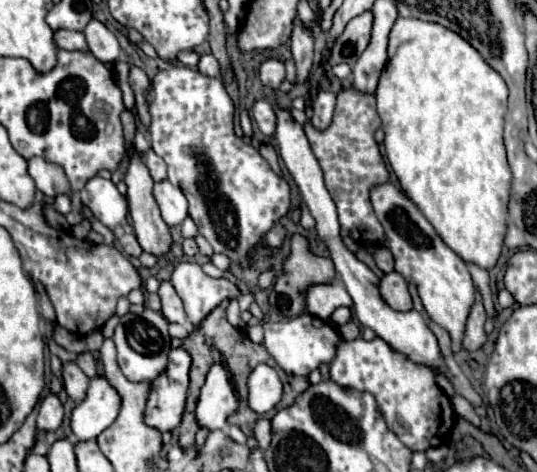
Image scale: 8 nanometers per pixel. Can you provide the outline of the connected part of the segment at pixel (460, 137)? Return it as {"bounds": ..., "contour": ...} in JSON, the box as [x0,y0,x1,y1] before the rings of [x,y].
{"bounds":[376,17,510,269],"contour":[[[398,17],[392,31],[390,31],[390,43],[388,43],[388,63],[382,69],[378,91],[376,91],[376,103],[378,103],[378,115],[382,119],[382,129],[385,137],[383,140],[385,156],[392,171],[396,175],[400,187],[406,191],[406,195],[418,205],[418,209],[424,213],[424,217],[432,223],[440,239],[466,263],[474,263],[482,269],[492,269],[500,257],[504,235],[508,229],[508,215],[506,207],[510,201],[510,167],[506,163],[506,151],[502,141],[502,127],[504,127],[504,115],[506,115],[506,99],[508,99],[508,87],[504,79],[480,57],[480,53],[464,41],[458,33],[438,25],[438,23],[426,23],[420,19],[402,19]]]}

